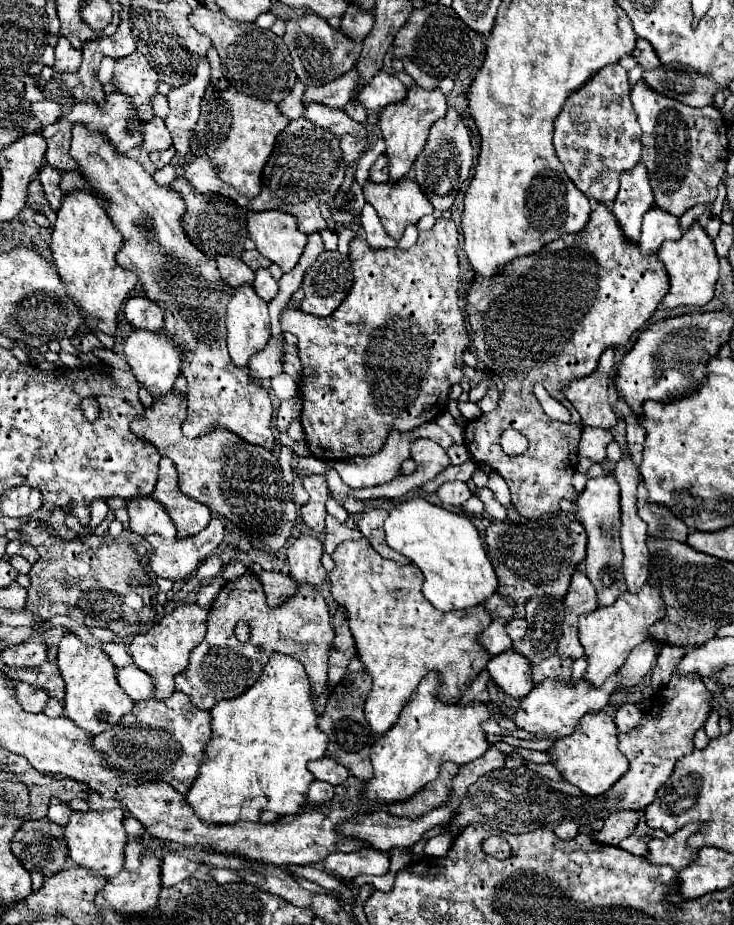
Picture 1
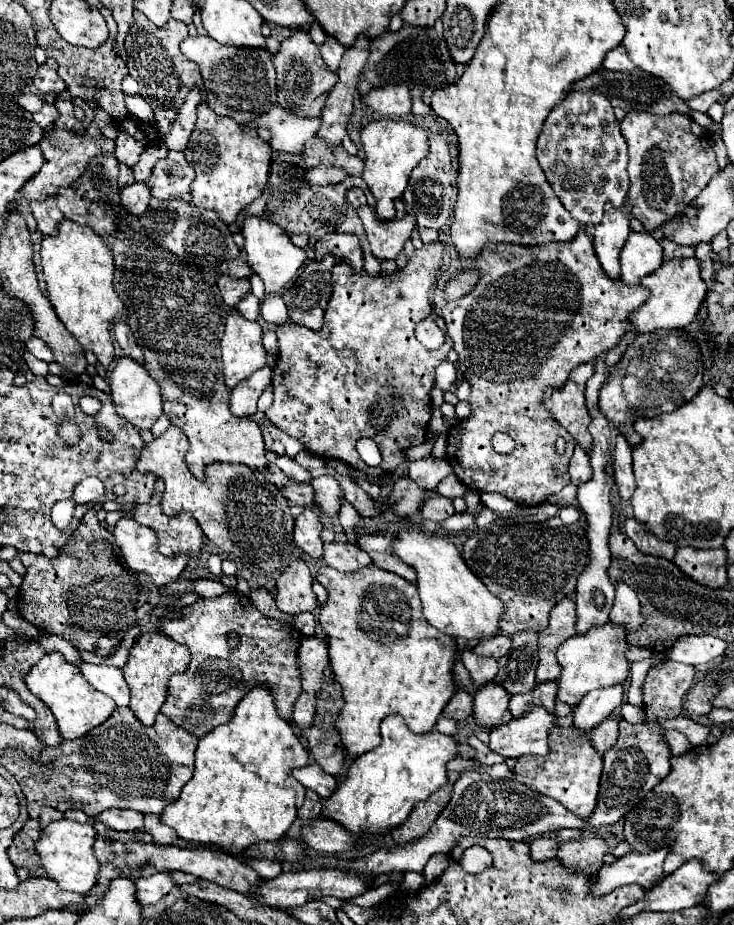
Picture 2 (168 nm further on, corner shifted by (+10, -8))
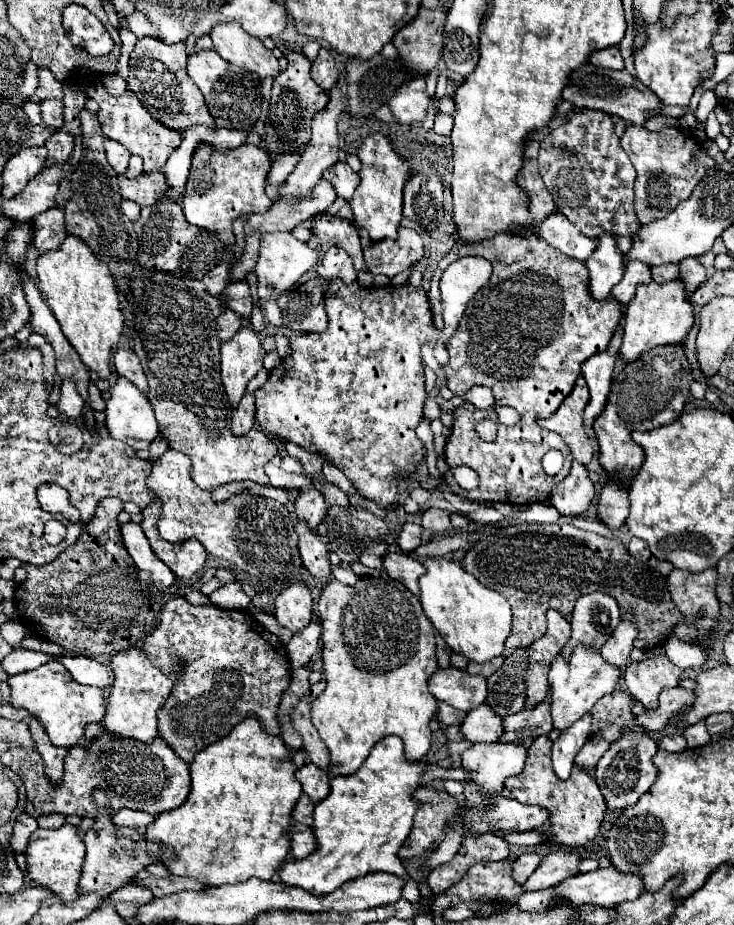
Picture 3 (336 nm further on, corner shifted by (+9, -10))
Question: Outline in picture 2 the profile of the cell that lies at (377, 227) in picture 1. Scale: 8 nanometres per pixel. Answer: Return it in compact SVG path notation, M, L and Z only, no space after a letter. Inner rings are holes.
M325 234L314 245L315 258L323 260L325 254L333 254L339 260L349 260L351 266L359 272L363 270L363 250L355 234Z

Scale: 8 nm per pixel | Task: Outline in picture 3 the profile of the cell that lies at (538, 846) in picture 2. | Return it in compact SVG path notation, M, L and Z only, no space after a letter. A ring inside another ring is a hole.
M522 854L522 856L518 856L514 862L512 862L512 878L514 878L514 882L518 882L518 884L522 884L534 870L536 870L536 866L540 864L540 860L542 860L542 856L540 854Z

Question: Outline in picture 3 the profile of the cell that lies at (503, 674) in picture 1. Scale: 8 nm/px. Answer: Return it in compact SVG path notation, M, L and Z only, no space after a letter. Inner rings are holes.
M486 704L478 706L476 710L470 710L464 724L460 726L462 736L468 742L498 742L504 728L502 728L502 720L496 718L496 714L492 714L492 710L488 710Z

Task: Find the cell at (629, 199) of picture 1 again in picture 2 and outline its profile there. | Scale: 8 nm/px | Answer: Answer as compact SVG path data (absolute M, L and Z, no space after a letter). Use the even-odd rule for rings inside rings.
M611 202L605 204L605 216L601 224L595 226L593 232L593 244L595 244L595 254L603 266L603 270L611 276L619 276L619 252L623 244L627 242L627 236L631 232L631 210L629 204L621 204L615 208Z

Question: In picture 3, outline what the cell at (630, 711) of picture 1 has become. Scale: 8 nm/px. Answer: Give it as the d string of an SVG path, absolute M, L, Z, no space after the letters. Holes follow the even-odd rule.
M592 738L592 740L588 740L588 742L580 748L580 752L576 754L574 764L580 766L580 768L586 770L586 772L594 770L596 762L598 762L600 756L608 750L608 746L610 746L610 744L608 744L608 742L600 742L600 738Z

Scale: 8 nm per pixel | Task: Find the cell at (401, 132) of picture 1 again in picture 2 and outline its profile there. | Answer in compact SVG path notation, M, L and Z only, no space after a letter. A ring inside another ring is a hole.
M381 118L381 120L375 120L373 124L367 124L361 130L361 144L367 154L361 178L377 198L377 208L375 208L377 216L381 220L391 220L395 218L393 200L403 196L411 170L429 152L429 132L427 128L415 126L407 120Z

